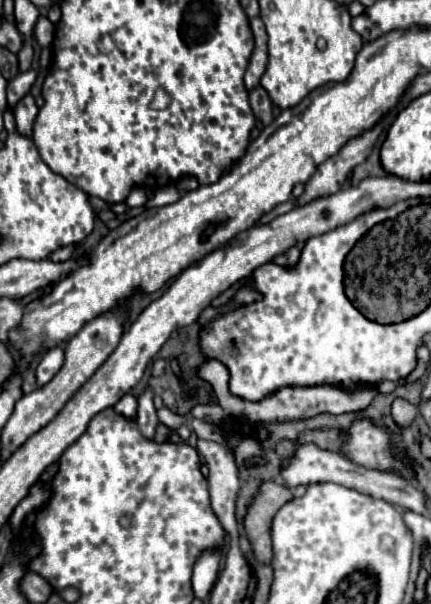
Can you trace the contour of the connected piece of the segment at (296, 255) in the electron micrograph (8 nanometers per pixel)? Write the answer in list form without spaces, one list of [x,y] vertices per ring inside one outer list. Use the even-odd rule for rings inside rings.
[[[294,245],[294,247],[288,249],[284,255],[278,255],[278,257],[274,259],[274,263],[276,263],[276,265],[282,265],[282,267],[294,267],[294,265],[298,263],[298,259],[300,259],[300,253],[302,253],[302,249],[300,249],[298,245]]]

